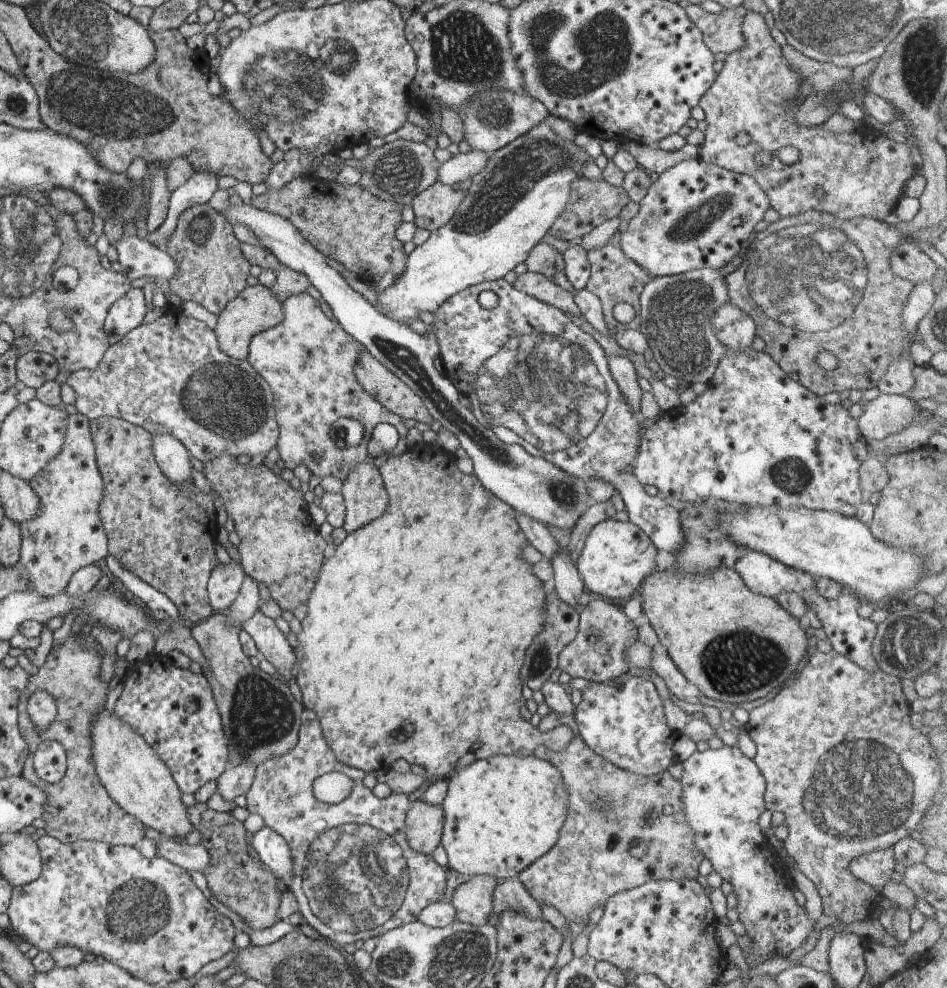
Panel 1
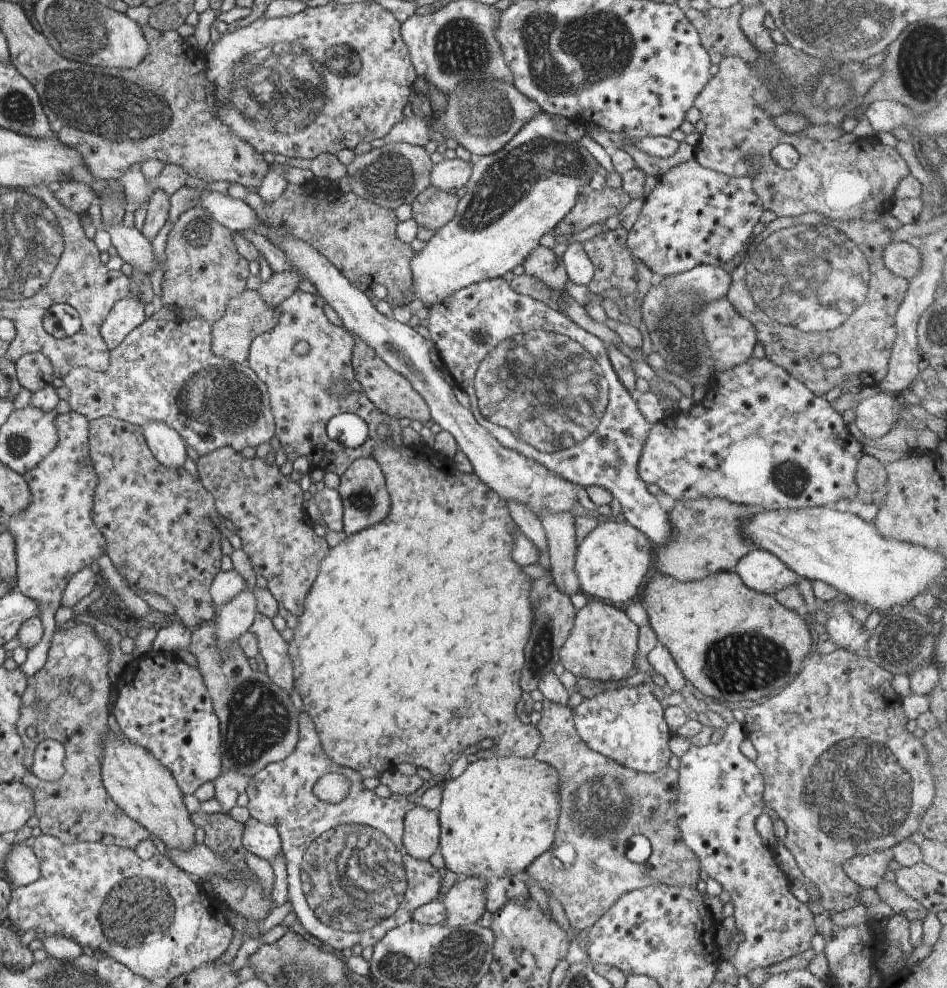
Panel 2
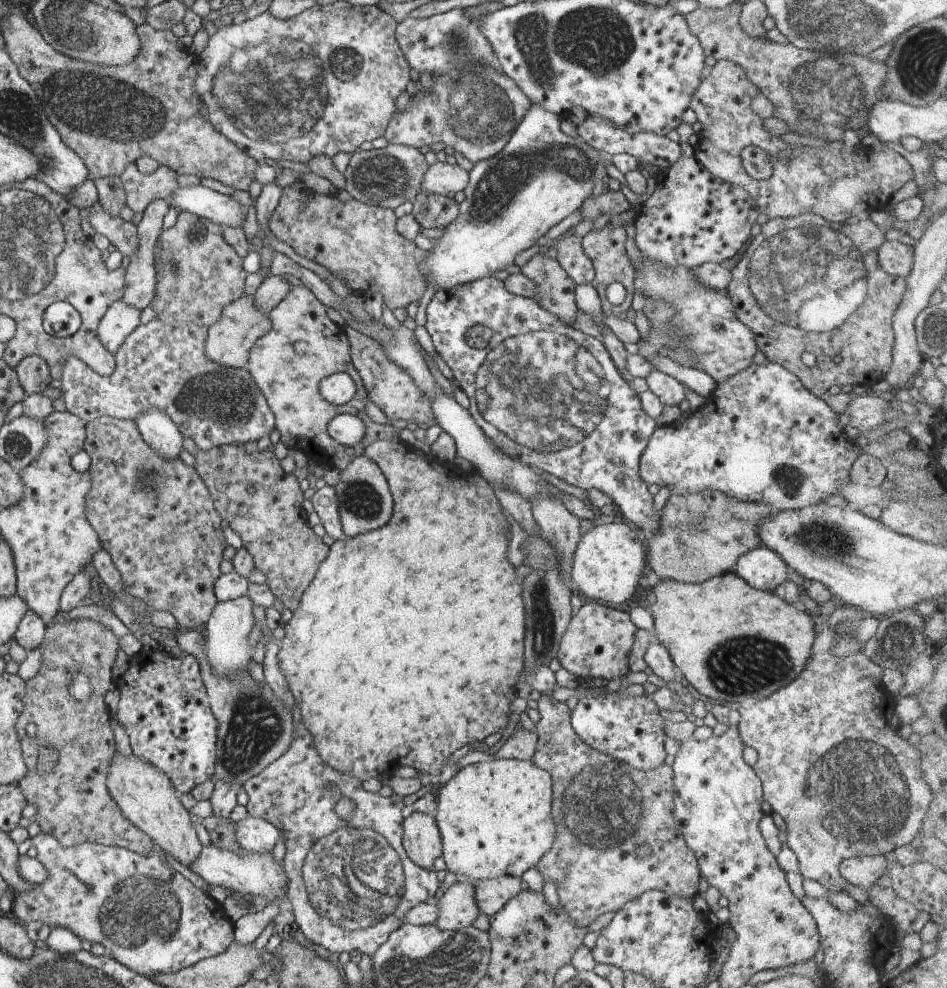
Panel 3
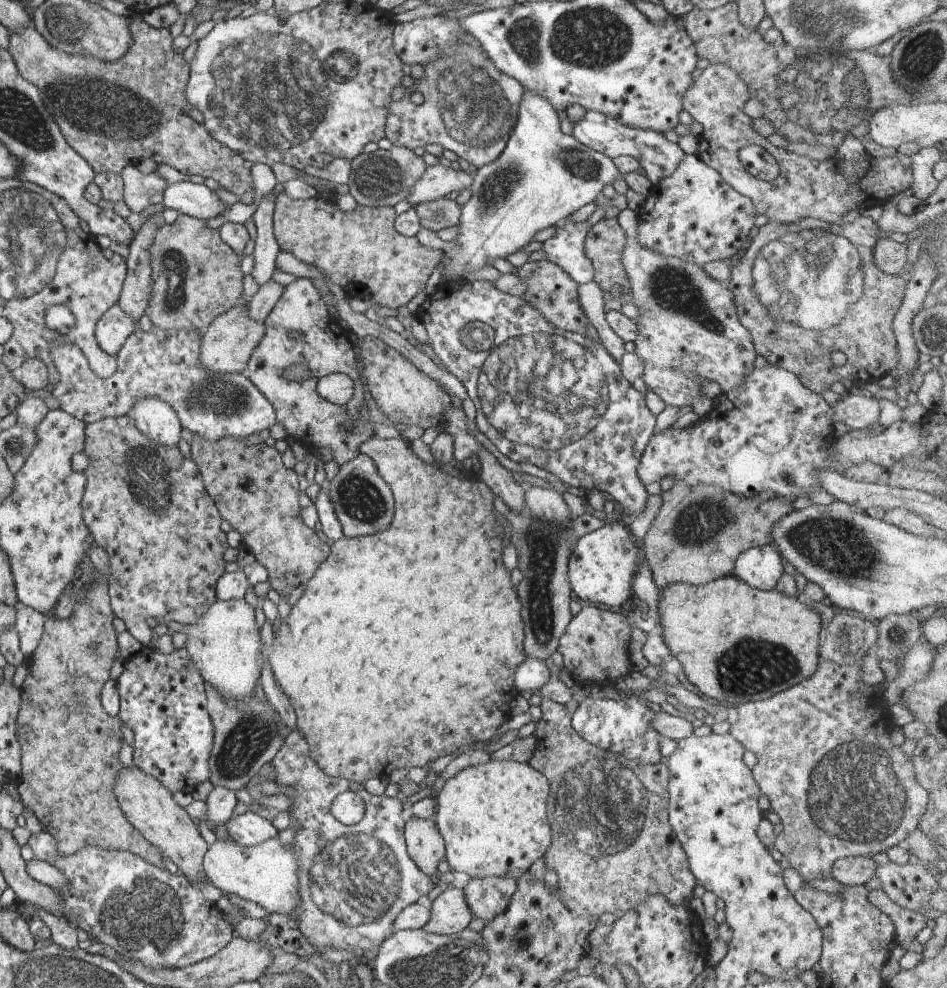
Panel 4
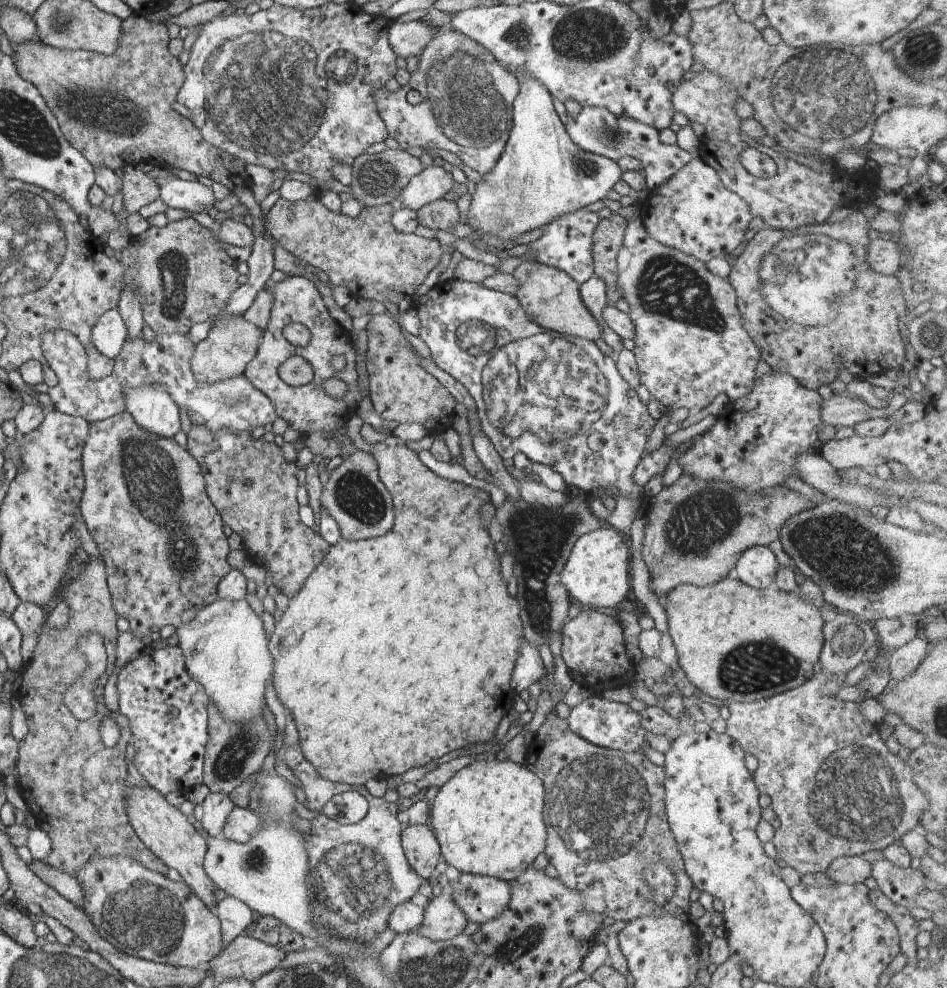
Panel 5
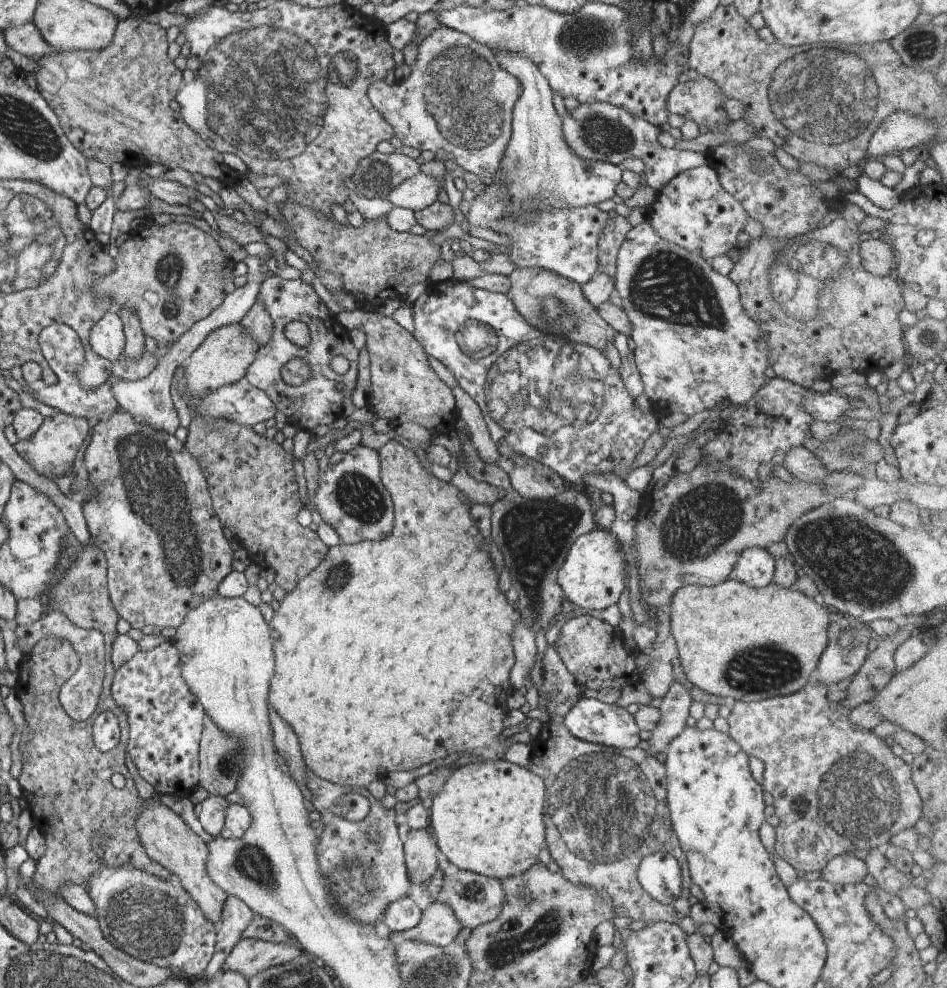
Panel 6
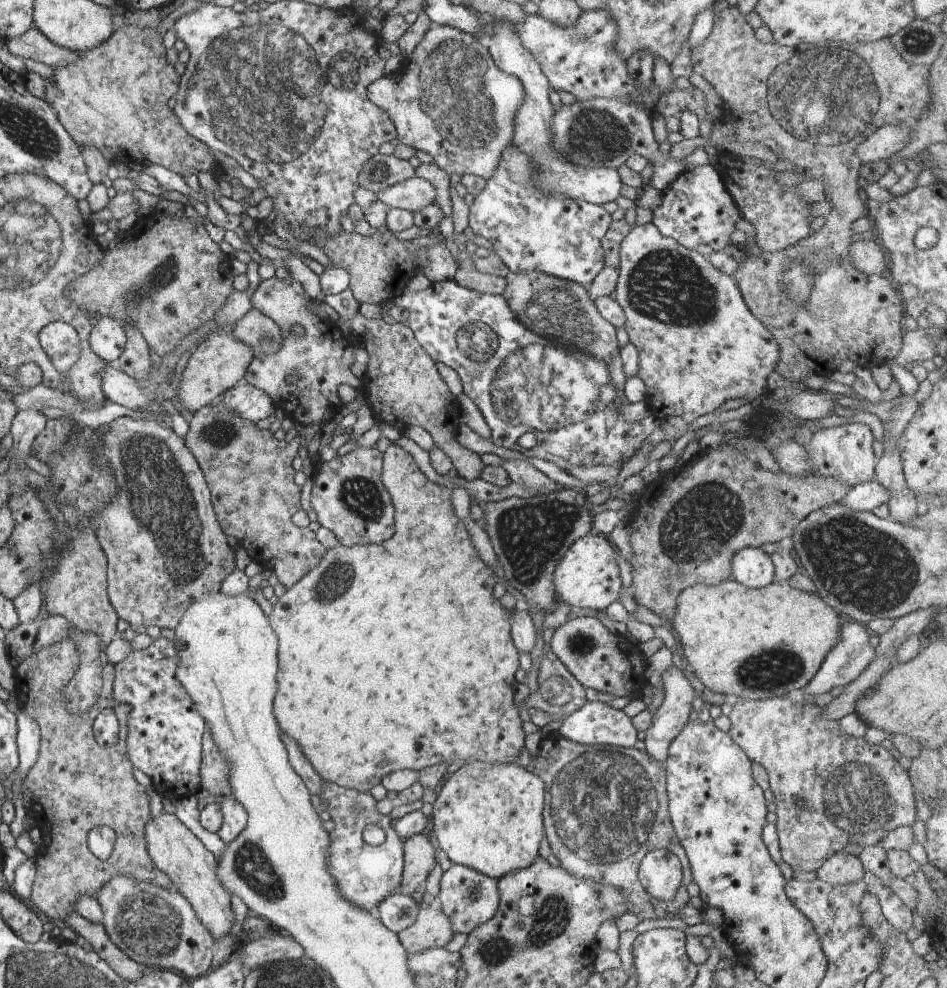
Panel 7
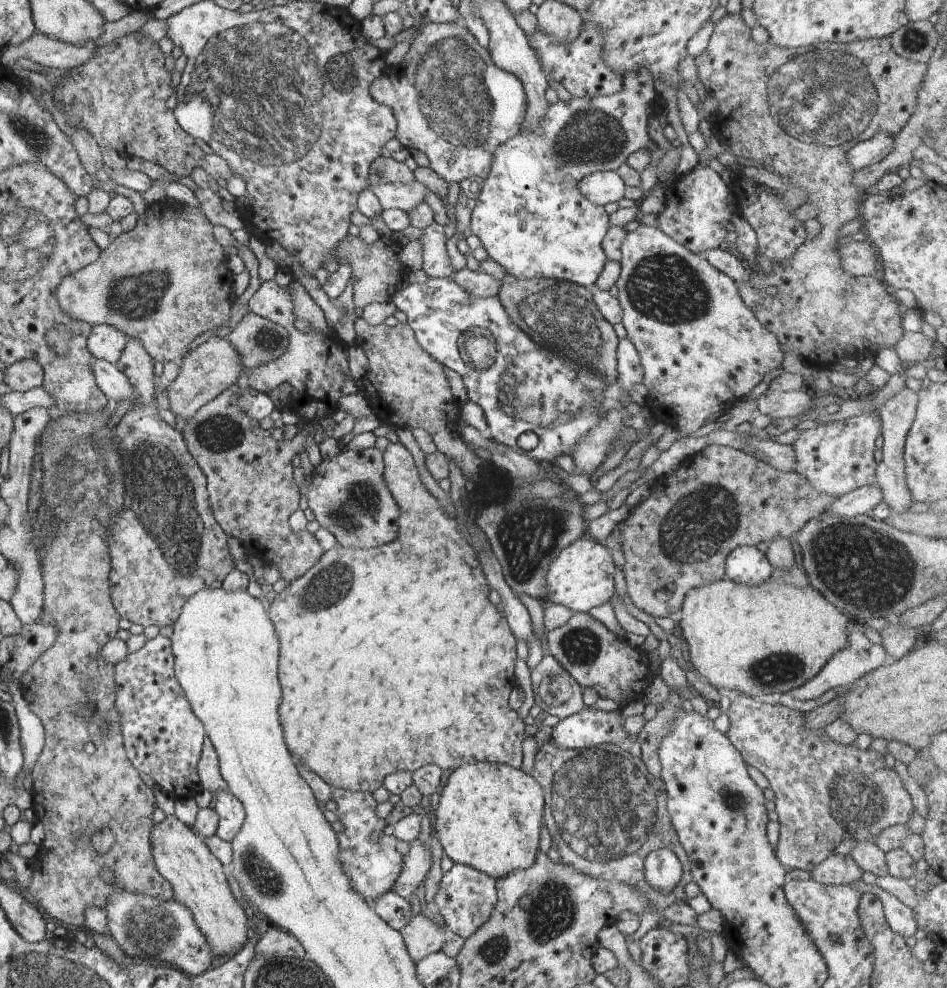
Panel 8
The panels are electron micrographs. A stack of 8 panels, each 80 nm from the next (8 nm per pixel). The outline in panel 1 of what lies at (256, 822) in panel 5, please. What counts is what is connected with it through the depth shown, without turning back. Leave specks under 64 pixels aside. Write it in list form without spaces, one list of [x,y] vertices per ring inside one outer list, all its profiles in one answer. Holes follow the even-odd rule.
[[[264,826],[254,833],[252,846],[258,853],[259,859],[269,867],[270,870],[283,878],[287,883],[292,880],[294,861],[291,848],[286,839],[270,827]]]

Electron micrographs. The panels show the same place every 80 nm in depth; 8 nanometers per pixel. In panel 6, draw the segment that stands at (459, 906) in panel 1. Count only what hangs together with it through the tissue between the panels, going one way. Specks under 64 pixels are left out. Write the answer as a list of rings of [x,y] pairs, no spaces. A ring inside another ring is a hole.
[[[435,901],[422,911],[420,922],[414,928],[391,932],[388,942],[397,947],[402,941],[415,940],[445,947],[452,944],[463,929],[453,908],[445,901]]]

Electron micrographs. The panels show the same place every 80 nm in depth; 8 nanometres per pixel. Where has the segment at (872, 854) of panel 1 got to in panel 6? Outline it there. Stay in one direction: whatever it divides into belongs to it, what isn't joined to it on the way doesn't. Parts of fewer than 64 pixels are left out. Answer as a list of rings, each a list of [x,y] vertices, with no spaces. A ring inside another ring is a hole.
[[[853,853],[835,856],[821,870],[822,879],[835,885],[862,883],[867,873],[867,864]]]

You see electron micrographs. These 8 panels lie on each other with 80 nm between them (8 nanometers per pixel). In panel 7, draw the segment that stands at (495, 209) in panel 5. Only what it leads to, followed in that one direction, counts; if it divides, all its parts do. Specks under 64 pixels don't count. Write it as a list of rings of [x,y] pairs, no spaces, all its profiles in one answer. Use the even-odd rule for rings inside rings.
[[[496,20],[495,32],[487,41],[488,50],[496,63],[496,66],[509,75],[520,79],[524,89],[524,102],[516,111],[514,117],[513,139],[511,144],[524,151],[531,160],[531,164],[537,169],[533,172],[533,183],[544,193],[552,193],[554,197],[565,197],[573,201],[586,201],[593,205],[602,205],[606,202],[615,201],[620,195],[622,179],[618,169],[609,166],[584,167],[563,159],[558,148],[553,145],[551,135],[551,121],[555,113],[550,103],[551,86],[549,80],[540,70],[537,60],[533,54],[523,45],[519,36],[513,28],[512,22],[508,20]]]

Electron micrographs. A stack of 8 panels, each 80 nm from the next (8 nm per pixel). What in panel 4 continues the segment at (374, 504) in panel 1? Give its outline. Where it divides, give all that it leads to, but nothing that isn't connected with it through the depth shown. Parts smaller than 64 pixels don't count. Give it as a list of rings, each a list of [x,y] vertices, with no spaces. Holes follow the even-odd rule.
[[[359,453],[356,458],[340,466],[340,470],[330,482],[328,498],[342,526],[343,537],[360,538],[378,534],[384,532],[393,522],[395,502],[392,492],[380,476],[374,460],[364,454]]]

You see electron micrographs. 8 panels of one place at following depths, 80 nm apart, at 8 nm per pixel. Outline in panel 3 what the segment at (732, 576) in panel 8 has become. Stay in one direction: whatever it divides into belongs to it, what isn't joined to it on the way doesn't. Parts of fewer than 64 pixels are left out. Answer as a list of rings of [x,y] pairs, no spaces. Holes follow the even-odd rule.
[[[764,545],[740,556],[735,574],[751,588],[775,593],[776,588],[788,579],[788,567],[776,552]]]

